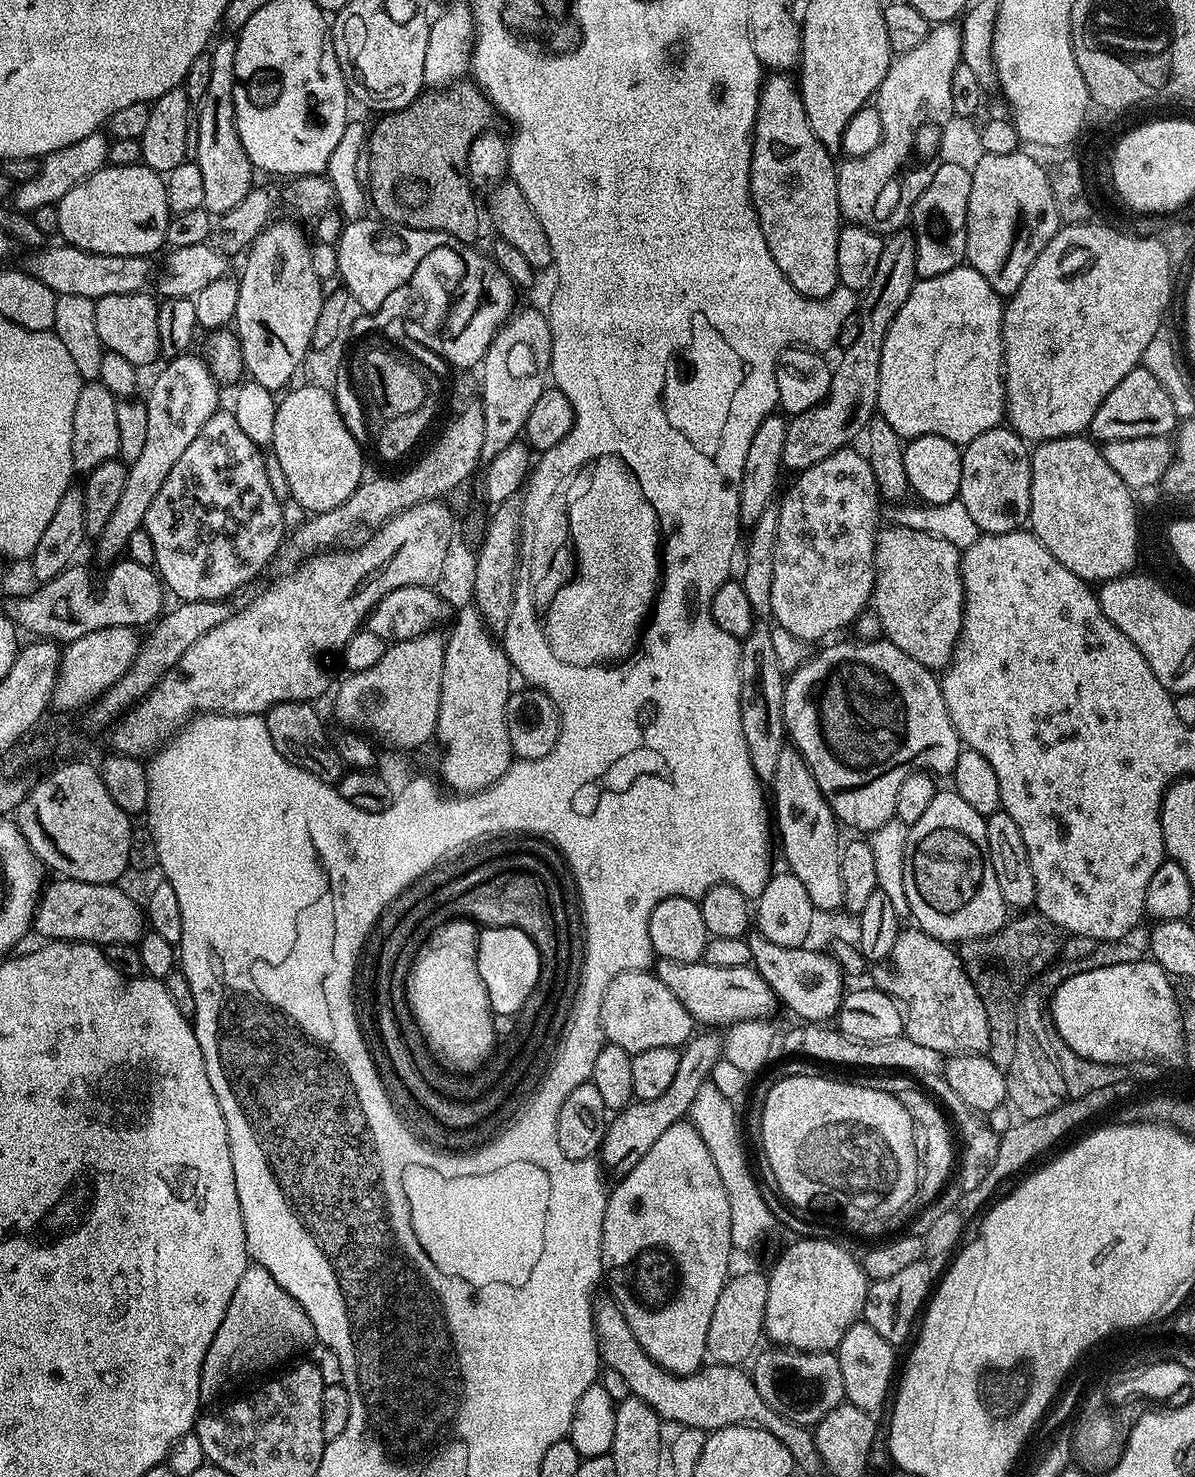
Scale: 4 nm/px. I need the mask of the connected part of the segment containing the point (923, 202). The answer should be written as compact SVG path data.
M937 163L936 173L928 180L928 185L920 192L916 205L912 208L912 224L910 231L916 237L917 248L917 277L934 278L938 274L946 274L946 270L954 270L965 263L966 250L966 214L968 213L968 199L972 185L972 173L962 166Z

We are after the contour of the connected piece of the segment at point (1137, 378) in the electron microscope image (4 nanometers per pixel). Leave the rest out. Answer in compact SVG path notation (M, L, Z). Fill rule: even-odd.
M1141 366L1130 370L1130 374L1126 374L1126 378L1106 394L1102 406L1098 406L1098 414L1094 414L1090 432L1097 441L1107 442L1151 436L1171 437L1177 427L1178 417L1174 402L1170 402L1170 394L1166 394L1162 382L1158 382L1150 370Z

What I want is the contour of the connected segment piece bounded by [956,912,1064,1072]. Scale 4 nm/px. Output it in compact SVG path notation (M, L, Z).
M1028 912L1020 918L1013 917L993 935L961 941L957 956L986 1007L990 1025L990 1042L987 1055L994 1066L1005 1072L1013 1064L1017 1049L1017 1014L1015 987L1027 985L1060 955L1064 936L1059 928L1037 912Z

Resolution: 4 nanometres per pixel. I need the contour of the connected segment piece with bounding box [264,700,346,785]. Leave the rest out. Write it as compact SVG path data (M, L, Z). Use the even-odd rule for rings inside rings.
M299 700L298 702L282 702L268 709L264 721L268 727L268 740L274 750L282 754L294 766L302 766L302 770L310 770L314 778L322 778L322 782L335 785L346 773L344 759L332 745L329 729L324 729L324 720L315 712L311 703Z

